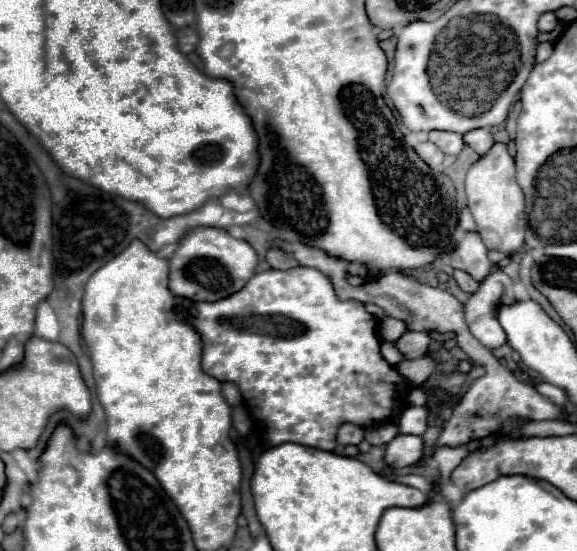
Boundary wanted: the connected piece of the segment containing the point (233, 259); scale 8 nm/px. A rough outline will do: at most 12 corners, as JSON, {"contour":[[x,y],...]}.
{"contour":[[223,228],[181,236],[169,290],[221,300],[253,276],[257,254]]}

